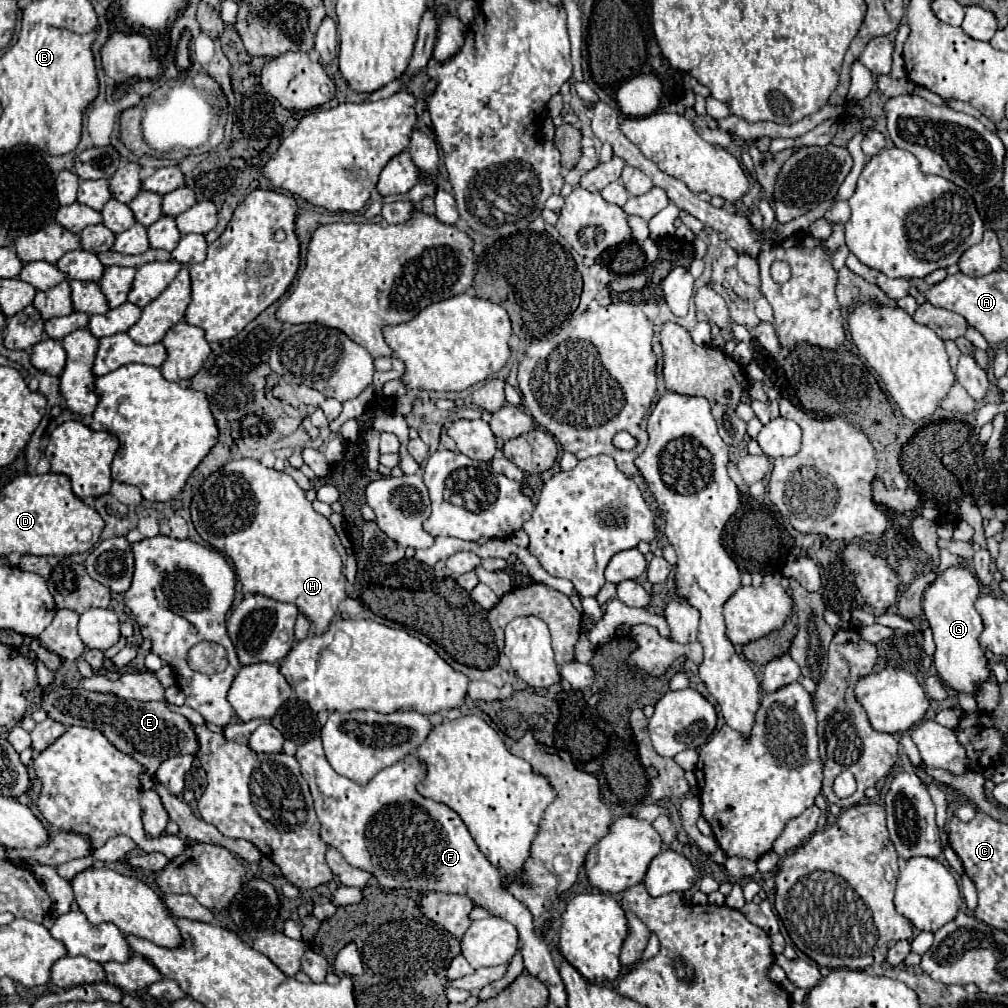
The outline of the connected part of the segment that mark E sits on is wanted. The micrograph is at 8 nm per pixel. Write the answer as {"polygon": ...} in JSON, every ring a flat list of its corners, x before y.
{"polygon":[[57,686,45,692,41,706,53,720,61,720,61,724,65,726,81,724,105,732,113,746,121,748,123,752,129,752,151,774,155,774,161,762,165,762,169,756,195,756,199,750,193,724,185,716,171,712,163,702,135,702,123,700,107,692,89,692,83,688]]}

